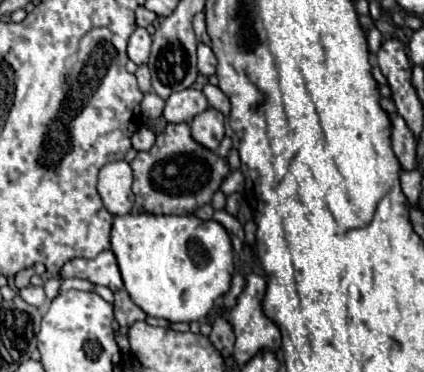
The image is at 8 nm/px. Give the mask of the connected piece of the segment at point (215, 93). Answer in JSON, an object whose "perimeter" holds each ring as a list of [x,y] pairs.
{"perimeter":[[[205,84],[203,86],[203,94],[205,94],[205,98],[209,100],[209,104],[213,106],[213,108],[217,108],[221,114],[225,114],[225,116],[229,116],[229,98],[227,98],[227,94],[219,88],[219,86],[213,86],[213,84]]]}

